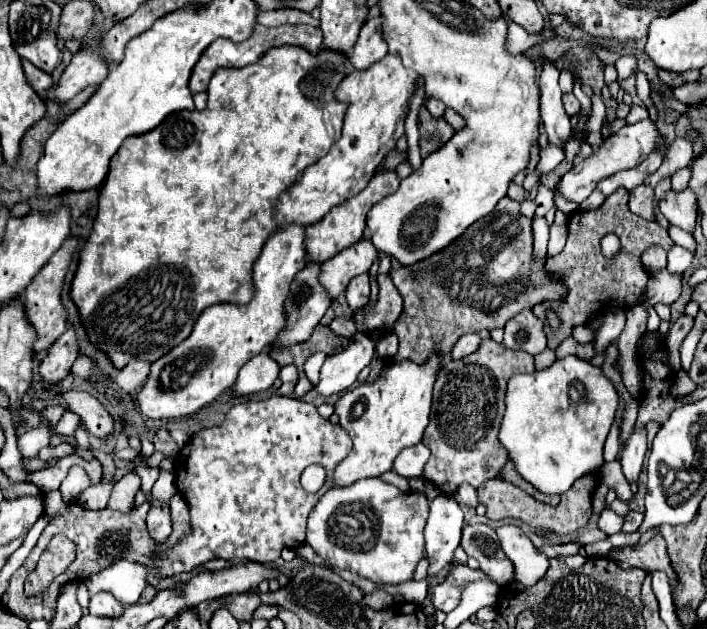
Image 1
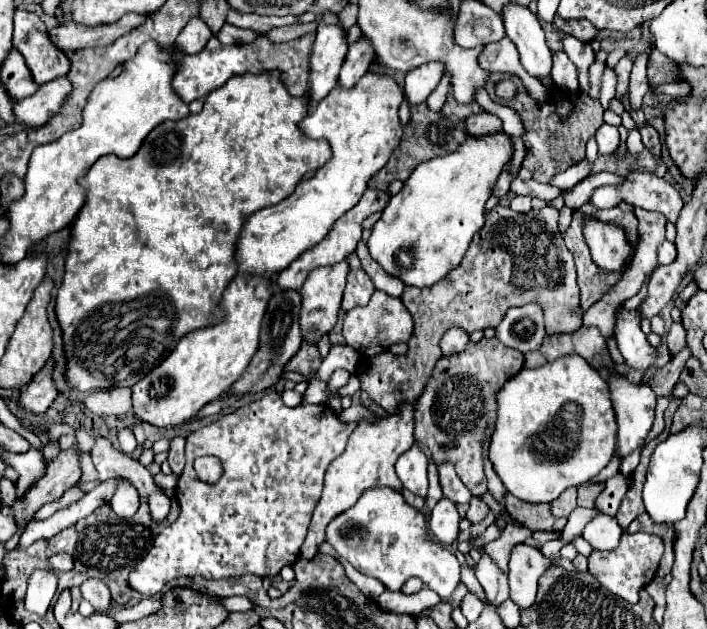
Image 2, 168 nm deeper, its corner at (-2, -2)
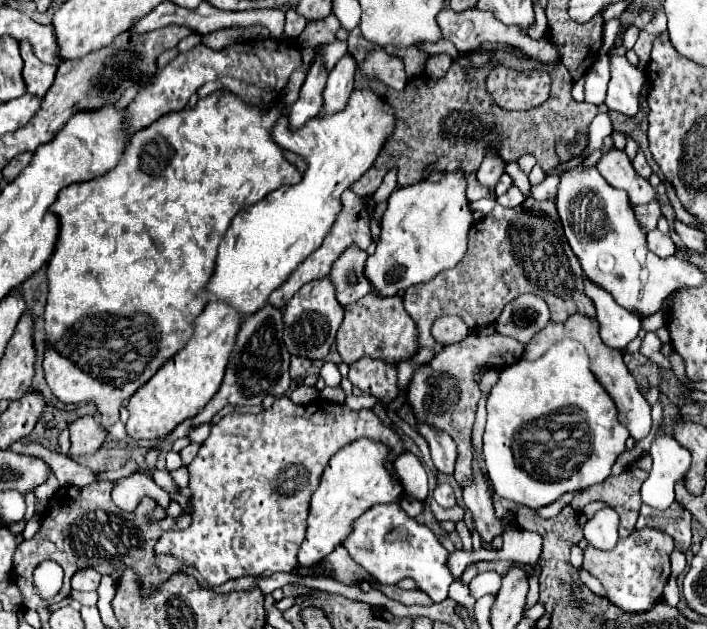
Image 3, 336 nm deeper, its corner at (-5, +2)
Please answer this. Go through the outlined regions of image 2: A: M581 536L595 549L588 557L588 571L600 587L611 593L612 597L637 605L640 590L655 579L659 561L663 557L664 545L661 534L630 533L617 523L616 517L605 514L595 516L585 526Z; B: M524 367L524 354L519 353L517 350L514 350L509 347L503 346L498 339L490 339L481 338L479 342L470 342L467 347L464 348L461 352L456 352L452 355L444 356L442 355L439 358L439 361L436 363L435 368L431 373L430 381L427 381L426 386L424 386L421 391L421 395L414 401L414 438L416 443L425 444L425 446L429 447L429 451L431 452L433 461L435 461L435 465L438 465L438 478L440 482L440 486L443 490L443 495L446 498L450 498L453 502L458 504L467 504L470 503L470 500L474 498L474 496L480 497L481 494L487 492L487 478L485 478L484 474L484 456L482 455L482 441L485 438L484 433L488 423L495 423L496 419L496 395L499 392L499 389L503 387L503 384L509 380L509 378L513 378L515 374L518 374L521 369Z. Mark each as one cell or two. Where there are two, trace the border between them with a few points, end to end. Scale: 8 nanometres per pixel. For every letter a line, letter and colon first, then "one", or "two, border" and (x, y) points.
A: two, border (623, 530), (618, 544), (613, 549), (608, 551), (595, 550)
B: two, border (438, 465), (442, 461), (450, 461), (456, 475), (473, 497)

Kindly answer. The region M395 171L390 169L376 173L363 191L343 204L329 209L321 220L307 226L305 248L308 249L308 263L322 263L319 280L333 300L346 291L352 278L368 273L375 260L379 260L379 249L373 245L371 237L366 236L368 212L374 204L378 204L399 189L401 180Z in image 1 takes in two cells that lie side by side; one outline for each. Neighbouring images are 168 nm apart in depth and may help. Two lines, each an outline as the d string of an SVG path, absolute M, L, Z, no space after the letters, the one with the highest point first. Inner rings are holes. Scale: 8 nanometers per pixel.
M390 169L376 173L363 191L349 198L343 204L329 209L329 212L326 212L321 220L307 226L308 236L305 239L305 248L308 249L308 263L314 261L324 263L350 244L354 244L366 236L369 209L399 189L401 180L395 171L395 169Z
M364 236L361 240L347 246L342 252L324 261L319 280L332 299L346 291L347 285L358 274L369 272L375 260L379 260L379 249L373 245L371 237Z

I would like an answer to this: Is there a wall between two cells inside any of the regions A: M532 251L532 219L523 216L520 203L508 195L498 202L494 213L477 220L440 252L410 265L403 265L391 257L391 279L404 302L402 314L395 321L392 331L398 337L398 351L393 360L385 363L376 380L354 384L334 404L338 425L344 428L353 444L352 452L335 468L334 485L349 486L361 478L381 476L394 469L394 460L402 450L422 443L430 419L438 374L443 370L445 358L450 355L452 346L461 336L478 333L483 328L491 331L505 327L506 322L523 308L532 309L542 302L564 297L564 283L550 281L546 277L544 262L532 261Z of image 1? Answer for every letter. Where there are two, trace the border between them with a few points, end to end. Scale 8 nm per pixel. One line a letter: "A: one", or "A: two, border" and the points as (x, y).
A: two, border (444, 358), (435, 348), (423, 362), (417, 363), (411, 359), (393, 360)

